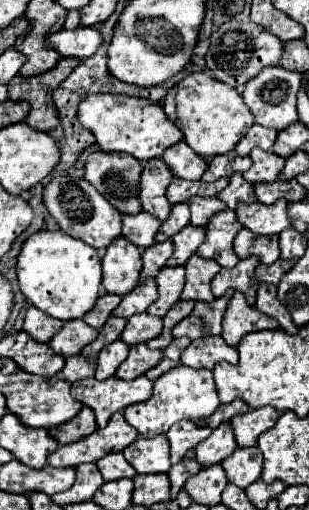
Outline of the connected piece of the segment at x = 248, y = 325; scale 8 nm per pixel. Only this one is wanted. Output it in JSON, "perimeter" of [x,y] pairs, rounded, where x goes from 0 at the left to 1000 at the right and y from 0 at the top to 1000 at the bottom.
{"perimeter":[[[757,575],[757,582],[738,594],[738,606],[725,614],[725,629],[718,629],[718,661],[744,680],[764,680],[777,673],[777,665],[796,653],[816,649],[854,649],[854,645],[900,645],[900,633],[841,614],[835,606],[809,602],[790,586],[783,575]]]}

